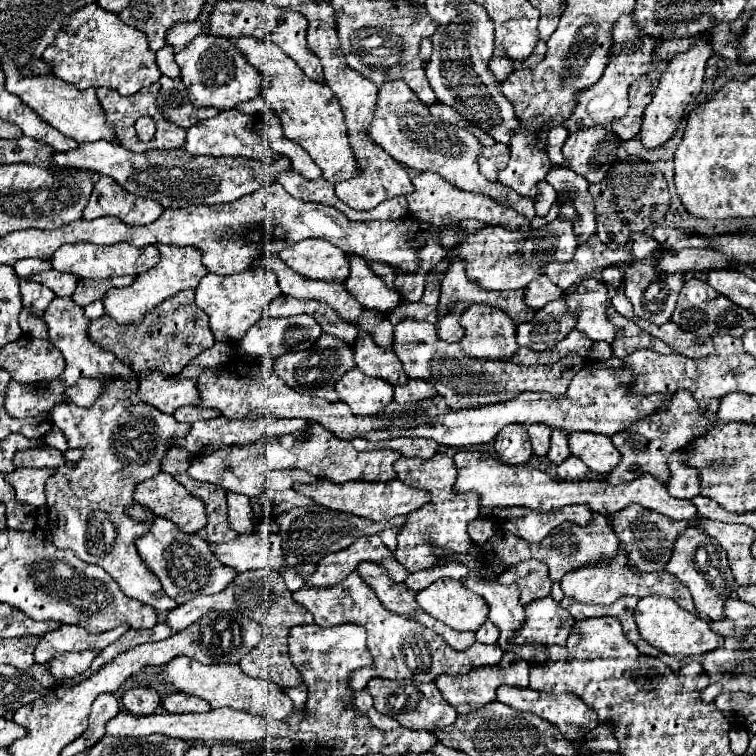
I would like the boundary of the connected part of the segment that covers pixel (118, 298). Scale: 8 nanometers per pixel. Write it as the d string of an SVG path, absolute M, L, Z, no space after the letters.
M164 243L156 245L156 249L160 251L162 259L154 269L138 275L136 281L130 287L110 289L102 299L106 315L112 317L118 325L136 325L136 323L140 323L150 309L154 309L162 301L166 301L168 297L172 297L172 295L176 295L178 291L184 291L184 289L196 289L200 279L208 273L208 269L202 265L200 249L176 247L176 245L164 245Z

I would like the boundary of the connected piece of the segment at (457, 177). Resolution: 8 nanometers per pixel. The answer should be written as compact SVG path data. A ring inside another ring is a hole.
M392 81L378 89L378 105L372 119L372 125L368 129L368 135L374 143L378 143L388 155L392 155L398 163L414 169L414 171L432 171L440 173L448 183L462 191L482 193L492 197L494 201L508 203L510 189L500 183L490 183L486 177L478 171L476 155L480 153L478 139L456 125L448 125L440 121L438 117L432 117L428 107L412 93L412 89L404 81ZM442 145L458 145L460 153L442 153Z

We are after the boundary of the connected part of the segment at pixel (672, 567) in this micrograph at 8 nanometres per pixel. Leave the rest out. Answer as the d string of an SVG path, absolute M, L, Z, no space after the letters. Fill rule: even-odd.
M694 527L686 529L674 545L674 553L672 553L672 559L668 561L666 571L672 573L676 579L680 579L682 585L690 589L694 607L696 607L696 615L708 621L720 621L720 617L724 617L724 601L730 597L730 593L736 591L736 583L728 567L726 553L720 547L720 543L710 539L700 529L694 529Z

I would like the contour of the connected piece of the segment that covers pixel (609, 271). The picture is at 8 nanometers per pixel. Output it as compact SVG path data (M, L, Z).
M610 265L610 267L602 269L602 279L604 279L604 283L608 283L608 285L612 285L612 287L618 287L618 285L620 285L620 281L622 281L620 267Z

